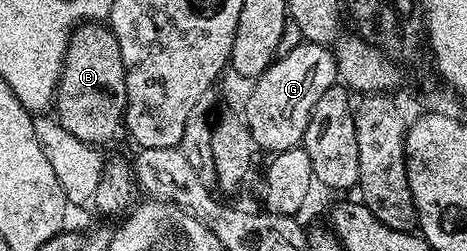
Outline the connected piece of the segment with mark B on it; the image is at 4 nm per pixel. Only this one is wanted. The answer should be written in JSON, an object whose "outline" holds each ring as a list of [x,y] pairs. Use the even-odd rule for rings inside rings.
{"outline":[[[82,24],[69,36],[65,63],[55,95],[57,123],[75,140],[104,148],[123,134],[127,84],[119,40],[105,24]],[[57,110],[57,111],[56,111]]]}

